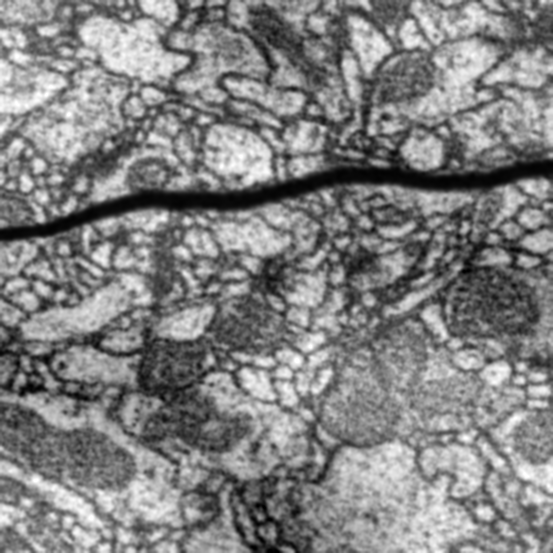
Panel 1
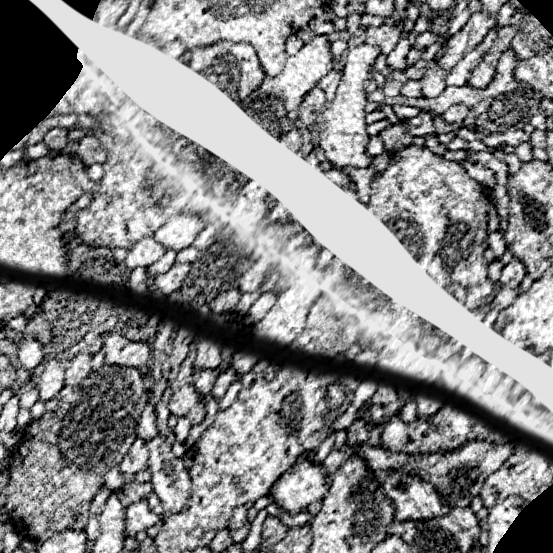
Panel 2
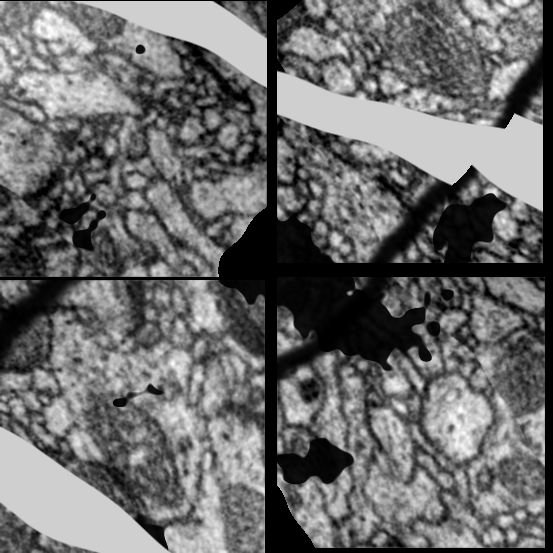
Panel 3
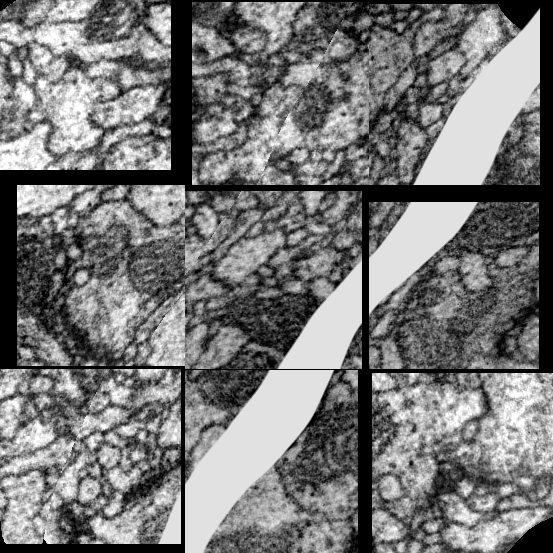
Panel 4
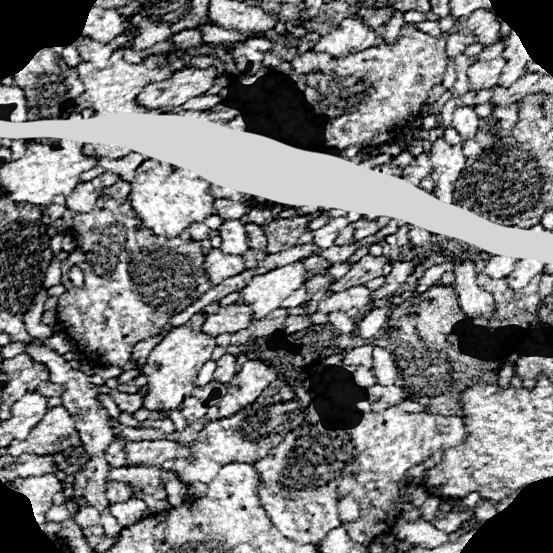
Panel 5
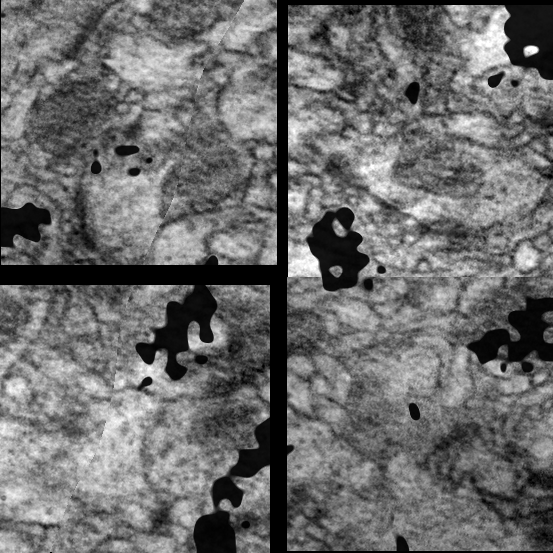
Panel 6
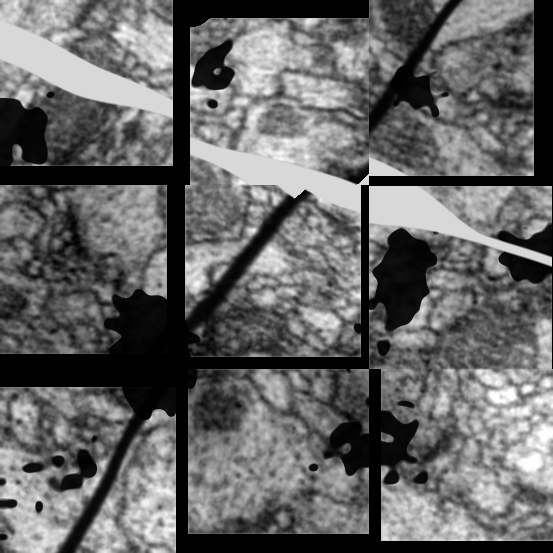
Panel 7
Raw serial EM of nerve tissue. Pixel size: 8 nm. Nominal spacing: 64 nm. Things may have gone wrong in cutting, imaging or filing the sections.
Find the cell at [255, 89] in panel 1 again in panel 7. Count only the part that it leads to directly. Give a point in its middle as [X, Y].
[325, 94]

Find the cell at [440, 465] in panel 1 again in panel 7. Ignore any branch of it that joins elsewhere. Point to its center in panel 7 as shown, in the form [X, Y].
[477, 482]

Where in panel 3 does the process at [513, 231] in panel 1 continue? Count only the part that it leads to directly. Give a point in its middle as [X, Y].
[359, 64]

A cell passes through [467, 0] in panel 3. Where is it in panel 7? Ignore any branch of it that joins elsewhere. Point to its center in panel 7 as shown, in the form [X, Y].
[508, 397]

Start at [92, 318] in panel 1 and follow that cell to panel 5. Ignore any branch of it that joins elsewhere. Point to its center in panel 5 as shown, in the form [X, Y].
[173, 367]

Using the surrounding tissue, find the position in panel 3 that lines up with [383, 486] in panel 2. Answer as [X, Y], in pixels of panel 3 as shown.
[307, 375]

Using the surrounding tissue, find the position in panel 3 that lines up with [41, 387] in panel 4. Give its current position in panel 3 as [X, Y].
[106, 194]

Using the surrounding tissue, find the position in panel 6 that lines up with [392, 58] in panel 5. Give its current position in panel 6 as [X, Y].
[495, 169]

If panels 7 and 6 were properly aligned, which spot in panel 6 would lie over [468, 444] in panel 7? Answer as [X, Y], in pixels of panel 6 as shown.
[480, 432]

